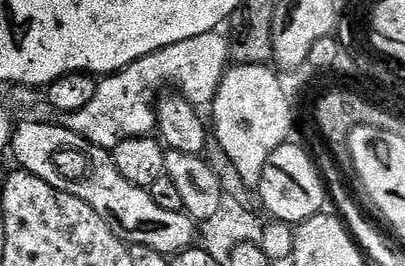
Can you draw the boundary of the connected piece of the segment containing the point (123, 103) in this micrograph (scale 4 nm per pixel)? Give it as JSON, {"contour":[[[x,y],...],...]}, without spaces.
{"contour":[[[212,32],[169,44],[129,64],[118,74],[106,75],[98,83],[93,100],[85,108],[62,115],[62,126],[89,140],[89,144],[111,152],[115,146],[130,138],[146,138],[156,133],[155,93],[162,86],[179,86],[178,93],[194,107],[210,107],[229,66],[229,42],[221,35]]]}

